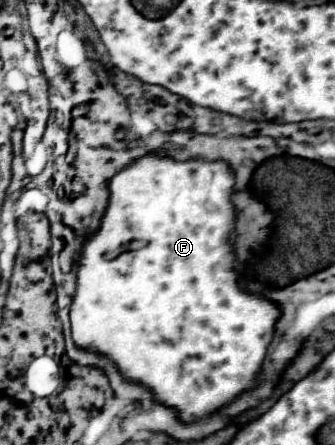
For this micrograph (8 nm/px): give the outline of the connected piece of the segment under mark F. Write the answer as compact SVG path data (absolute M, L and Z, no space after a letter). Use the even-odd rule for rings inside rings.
M147 153L139 159L135 159L133 163L129 163L127 167L123 167L121 171L117 171L109 179L109 201L107 201L107 209L101 217L101 225L97 231L93 231L85 237L85 241L81 245L81 253L75 261L77 289L73 295L71 309L69 309L71 337L73 337L75 347L83 349L83 351L99 353L99 355L111 359L127 381L139 383L145 389L149 389L153 393L153 399L165 407L175 409L179 421L183 421L183 423L193 423L193 421L205 419L205 417L217 413L221 407L235 401L235 397L239 397L245 391L249 391L251 387L255 387L257 375L263 369L267 347L275 333L275 323L281 317L281 309L275 301L247 293L239 287L239 273L235 269L235 247L225 247L225 237L227 239L231 237L231 233L235 231L235 219L237 219L237 209L233 205L233 189L235 189L235 173L227 165L227 161L211 161L211 163L201 161L201 159L175 161L171 155ZM191 189L197 189L197 193L193 197L191 197ZM133 239L143 239L145 245L135 251L121 249L121 247L127 247Z

